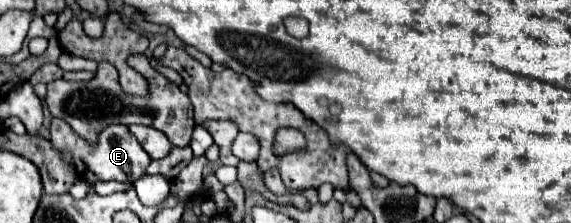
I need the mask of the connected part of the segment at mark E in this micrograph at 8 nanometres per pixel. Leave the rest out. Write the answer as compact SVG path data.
M59 118L51 120L51 144L57 150L69 150L75 156L77 174L85 178L85 174L91 174L95 180L117 180L117 182L135 182L145 174L145 166L149 166L151 158L141 150L141 144L137 138L129 132L127 126L107 126L99 138L97 144L87 144L85 138L75 134L67 122L61 122Z

